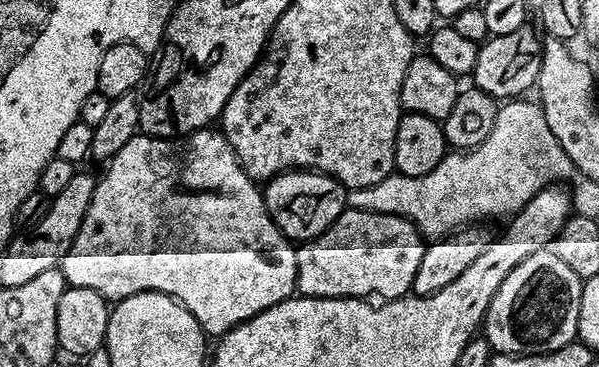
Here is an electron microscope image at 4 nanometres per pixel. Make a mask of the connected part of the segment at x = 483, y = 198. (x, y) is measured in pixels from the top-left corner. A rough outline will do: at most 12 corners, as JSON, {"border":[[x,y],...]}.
{"border":[[503,119],[421,177],[348,190],[424,240],[510,217],[576,178],[541,119]]}

